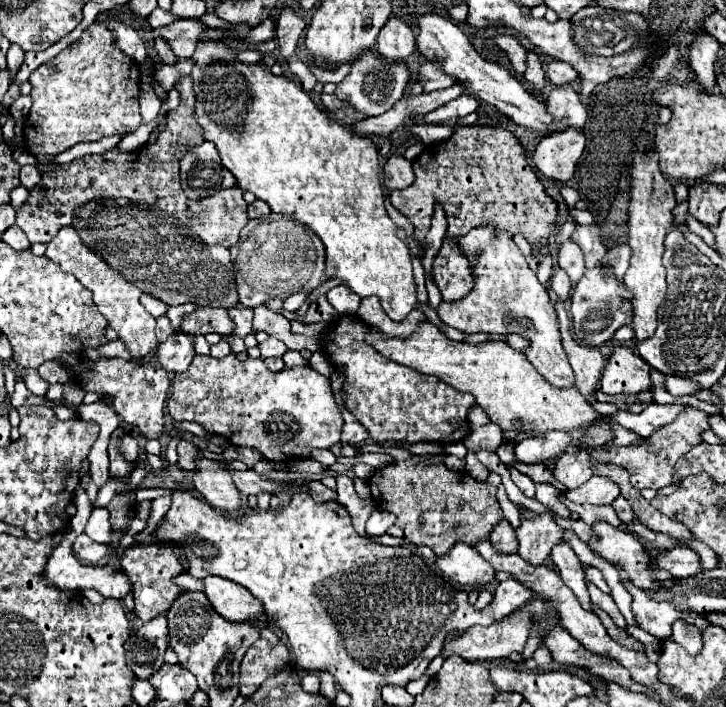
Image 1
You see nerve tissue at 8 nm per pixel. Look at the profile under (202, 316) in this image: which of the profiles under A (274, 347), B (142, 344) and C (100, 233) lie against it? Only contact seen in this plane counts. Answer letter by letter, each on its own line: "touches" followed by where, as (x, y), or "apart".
A: apart
B: apart
C: touches (213, 306)

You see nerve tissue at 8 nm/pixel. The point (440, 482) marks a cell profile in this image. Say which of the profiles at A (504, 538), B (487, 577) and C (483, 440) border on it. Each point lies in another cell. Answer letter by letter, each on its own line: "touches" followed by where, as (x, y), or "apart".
A: touches (494, 527)
B: touches (453, 544)
C: apart

